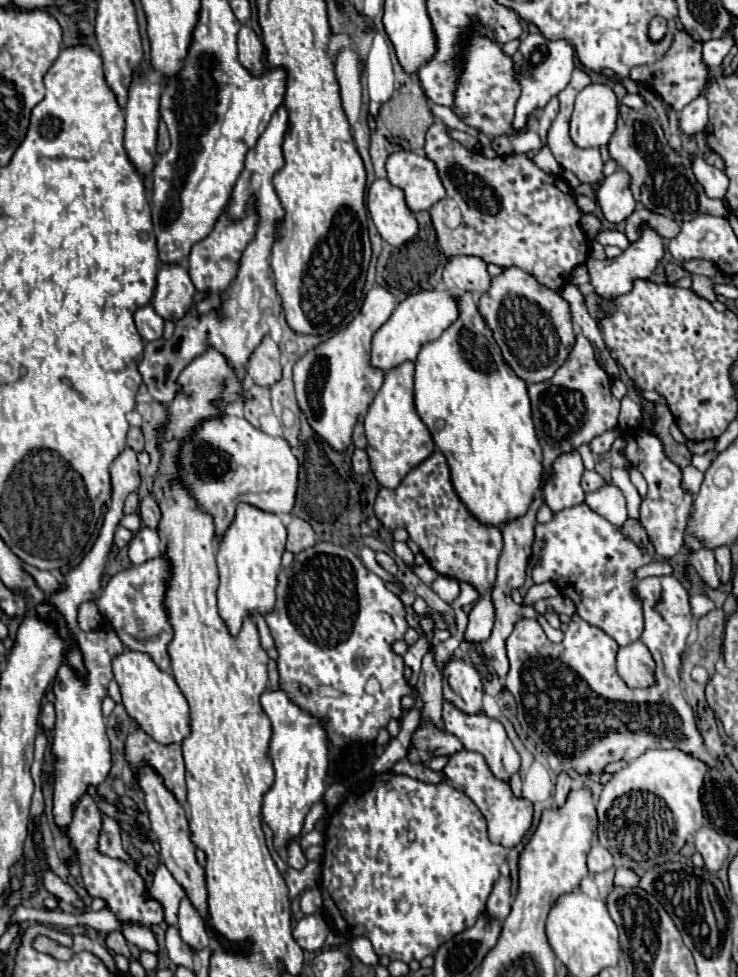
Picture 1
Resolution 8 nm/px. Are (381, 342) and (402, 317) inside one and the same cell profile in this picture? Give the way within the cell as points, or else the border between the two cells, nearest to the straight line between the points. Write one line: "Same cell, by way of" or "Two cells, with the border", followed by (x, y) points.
Same cell, by way of (381, 340)

